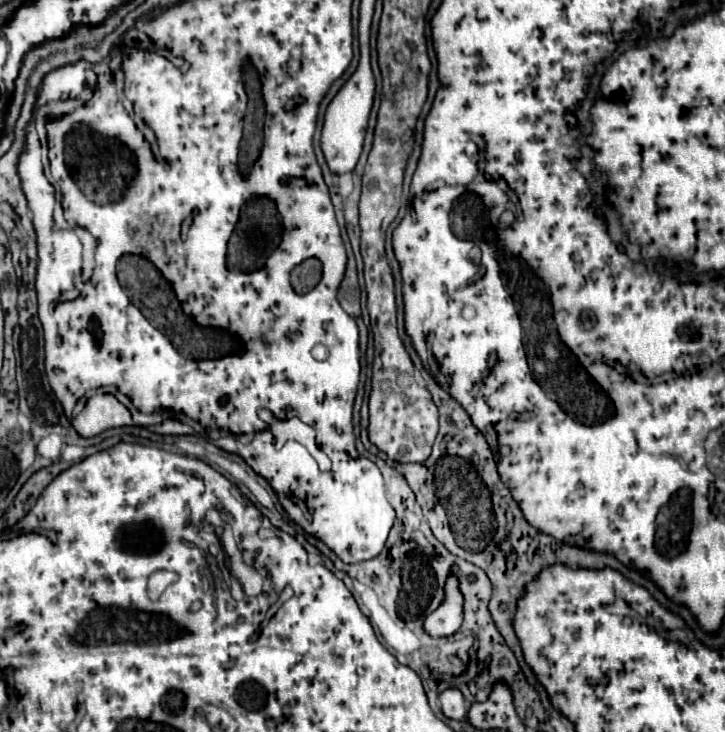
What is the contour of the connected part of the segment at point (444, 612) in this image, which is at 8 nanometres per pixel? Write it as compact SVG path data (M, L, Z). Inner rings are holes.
M448 577L448 581L446 581L446 599L432 615L426 617L424 631L430 637L440 639L442 635L456 633L460 625L462 625L462 595L458 591L456 577Z

